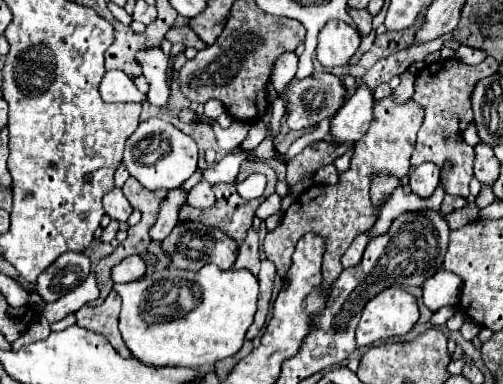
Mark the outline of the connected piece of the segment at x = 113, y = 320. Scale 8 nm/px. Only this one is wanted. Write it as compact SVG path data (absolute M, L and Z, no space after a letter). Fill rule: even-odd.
M112 291L102 305L98 307L82 307L76 311L76 319L80 327L86 327L90 331L96 331L108 339L108 343L122 355L130 357L132 353L126 349L126 343L118 329L118 315L120 315L120 297Z

